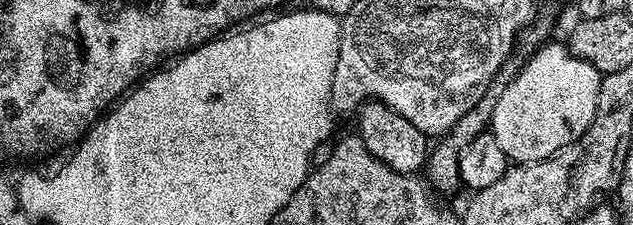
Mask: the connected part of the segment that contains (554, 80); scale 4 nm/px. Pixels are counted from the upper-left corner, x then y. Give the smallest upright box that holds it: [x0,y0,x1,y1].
[491,43,603,165]

